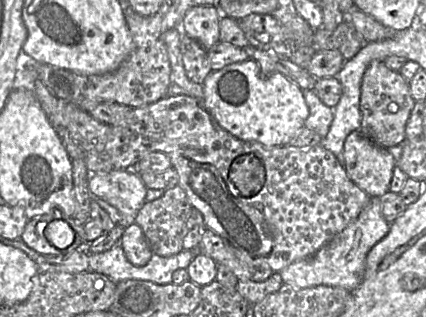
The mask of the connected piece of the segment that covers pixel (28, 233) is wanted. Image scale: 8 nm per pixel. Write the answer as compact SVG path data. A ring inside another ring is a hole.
M45 214L29 220L20 239L29 248L42 255L68 255L77 249L82 249L84 240L79 236L75 237L74 241L64 249L58 249L49 242L45 230L54 219L62 219L62 214Z

